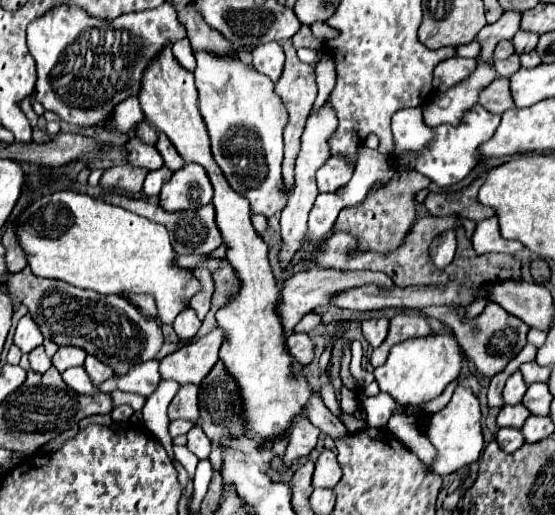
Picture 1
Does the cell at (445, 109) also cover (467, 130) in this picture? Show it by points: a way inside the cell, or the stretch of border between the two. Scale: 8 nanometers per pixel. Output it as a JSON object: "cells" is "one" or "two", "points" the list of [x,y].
{"cells":"two","points":[[422,107],[422,117],[424,117],[425,124],[430,127],[437,127],[443,124],[458,126],[466,111],[472,110],[473,106],[478,105]]}

